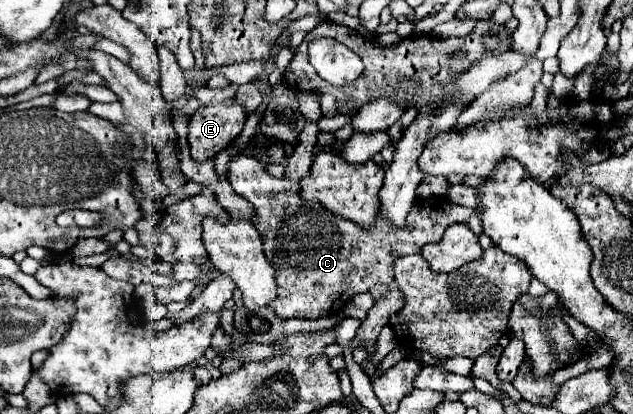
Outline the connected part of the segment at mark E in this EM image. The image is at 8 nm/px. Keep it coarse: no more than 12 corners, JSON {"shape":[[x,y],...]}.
{"shape":[[237,97],[189,119],[193,159],[213,159],[241,133]]}

